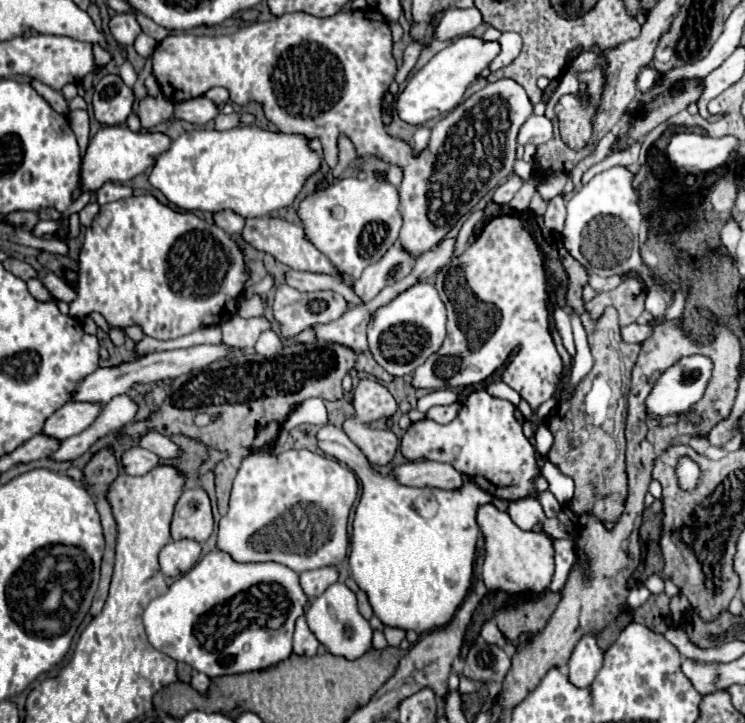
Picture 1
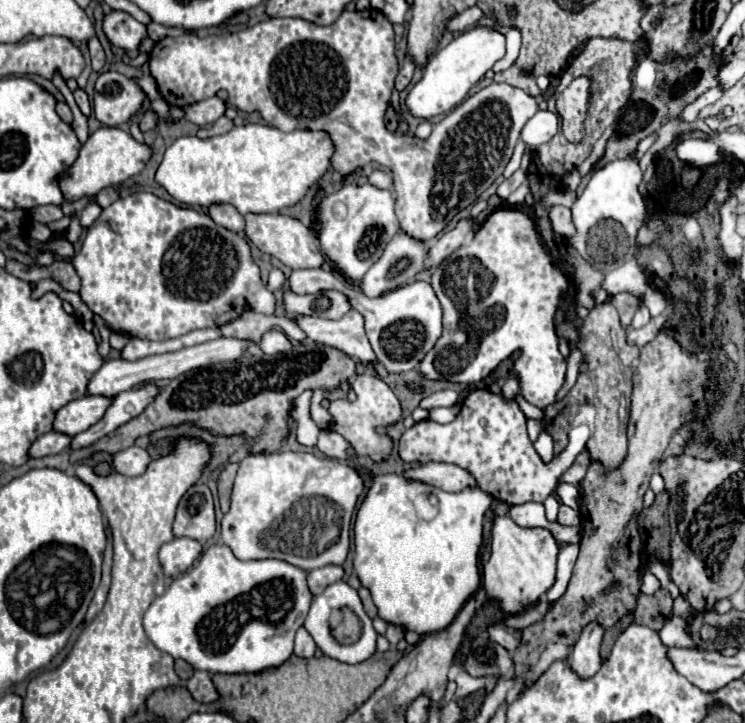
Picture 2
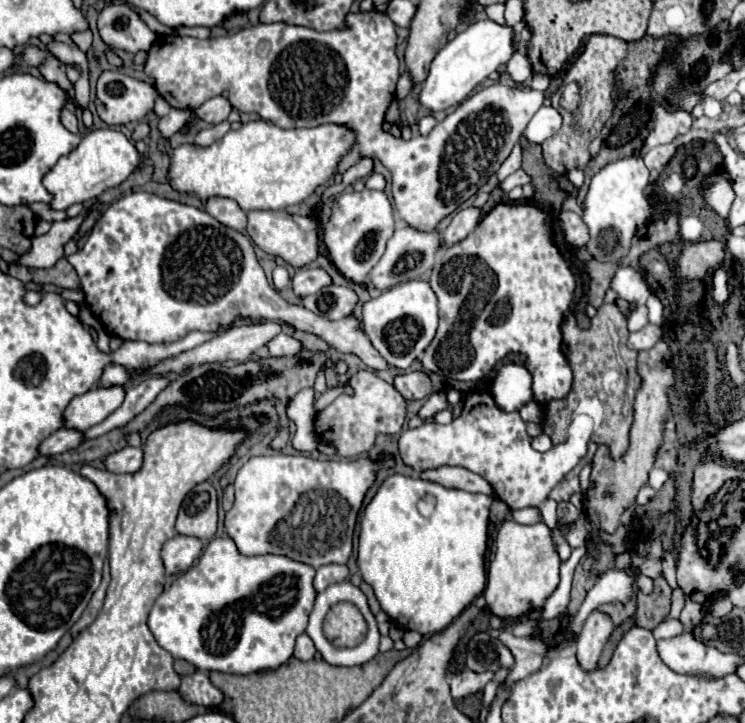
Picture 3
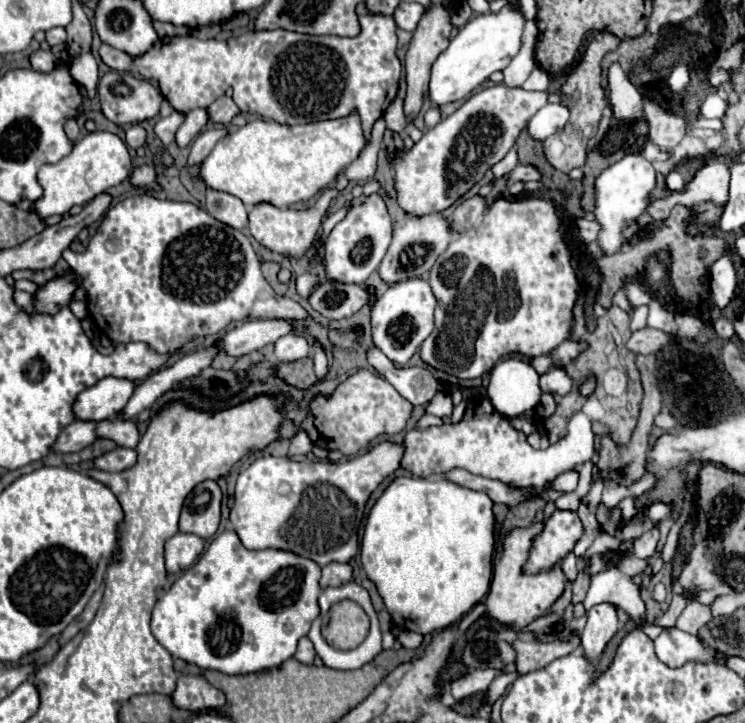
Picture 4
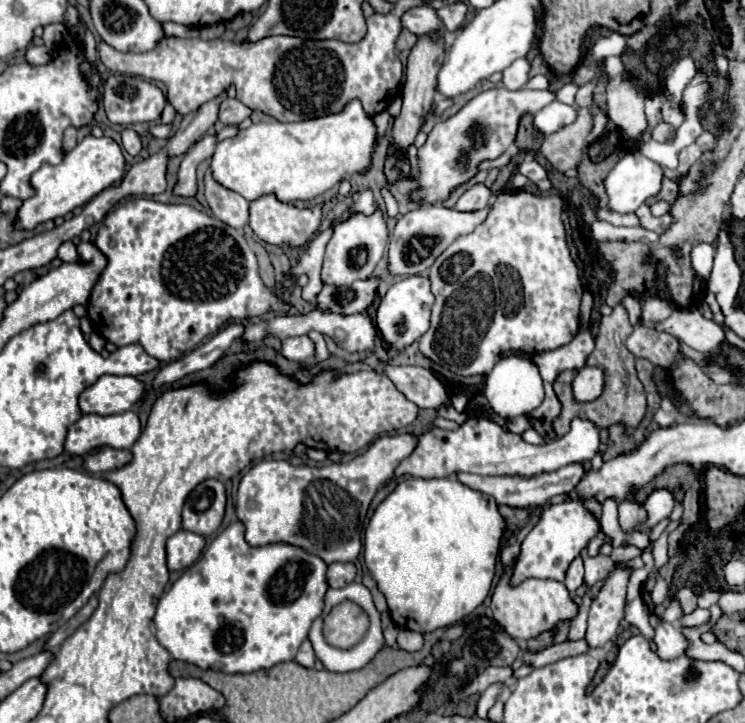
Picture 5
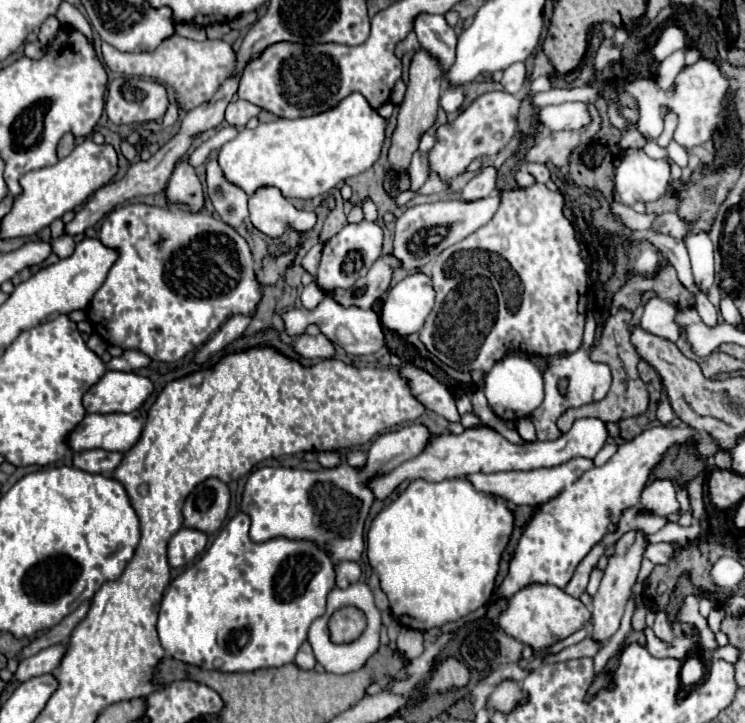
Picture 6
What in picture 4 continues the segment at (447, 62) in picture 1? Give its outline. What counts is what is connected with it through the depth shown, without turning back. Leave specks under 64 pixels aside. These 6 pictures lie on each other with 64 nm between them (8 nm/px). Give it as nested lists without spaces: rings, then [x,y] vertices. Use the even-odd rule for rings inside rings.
[[[506,4],[498,14],[486,12],[468,20],[466,26],[458,30],[458,34],[450,40],[448,48],[432,64],[428,100],[436,106],[464,100],[476,86],[488,80],[492,72],[504,70],[520,50],[524,22],[524,14],[516,8],[510,8],[510,4]]]

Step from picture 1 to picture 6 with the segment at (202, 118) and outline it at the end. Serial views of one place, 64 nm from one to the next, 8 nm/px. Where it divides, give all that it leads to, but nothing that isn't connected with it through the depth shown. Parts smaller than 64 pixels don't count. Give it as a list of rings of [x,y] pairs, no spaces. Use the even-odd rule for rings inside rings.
[[[236,100],[236,102],[230,102],[230,104],[228,104],[224,118],[226,118],[228,124],[232,124],[232,126],[236,126],[236,128],[244,128],[250,118],[258,116],[258,112],[260,112],[258,106],[250,104],[250,102],[246,102],[246,100]]]

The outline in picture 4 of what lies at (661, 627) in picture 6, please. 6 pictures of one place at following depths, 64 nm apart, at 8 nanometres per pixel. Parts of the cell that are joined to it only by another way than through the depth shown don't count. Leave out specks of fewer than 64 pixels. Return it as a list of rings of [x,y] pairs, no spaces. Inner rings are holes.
[[[670,628],[660,634],[656,640],[656,654],[658,658],[668,664],[670,668],[680,668],[686,662],[702,662],[702,664],[720,664],[726,666],[728,656],[704,646],[696,636],[686,634],[678,628]]]

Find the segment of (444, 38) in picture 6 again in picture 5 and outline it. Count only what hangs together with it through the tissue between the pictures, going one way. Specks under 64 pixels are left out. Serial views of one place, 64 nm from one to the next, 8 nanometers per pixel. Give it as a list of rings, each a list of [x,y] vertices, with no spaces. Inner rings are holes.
[[[424,4],[410,8],[408,12],[404,12],[404,16],[400,20],[402,20],[402,28],[414,32],[416,36],[422,36],[424,32],[430,32],[430,30],[446,32],[438,14],[430,6],[424,6]]]

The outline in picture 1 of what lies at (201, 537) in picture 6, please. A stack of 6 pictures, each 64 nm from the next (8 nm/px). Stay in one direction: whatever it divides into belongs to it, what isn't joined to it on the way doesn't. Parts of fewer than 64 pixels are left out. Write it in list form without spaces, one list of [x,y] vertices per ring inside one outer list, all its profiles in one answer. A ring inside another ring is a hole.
[[[194,540],[170,542],[160,552],[160,570],[164,576],[180,576],[188,572],[200,556],[200,544]]]

